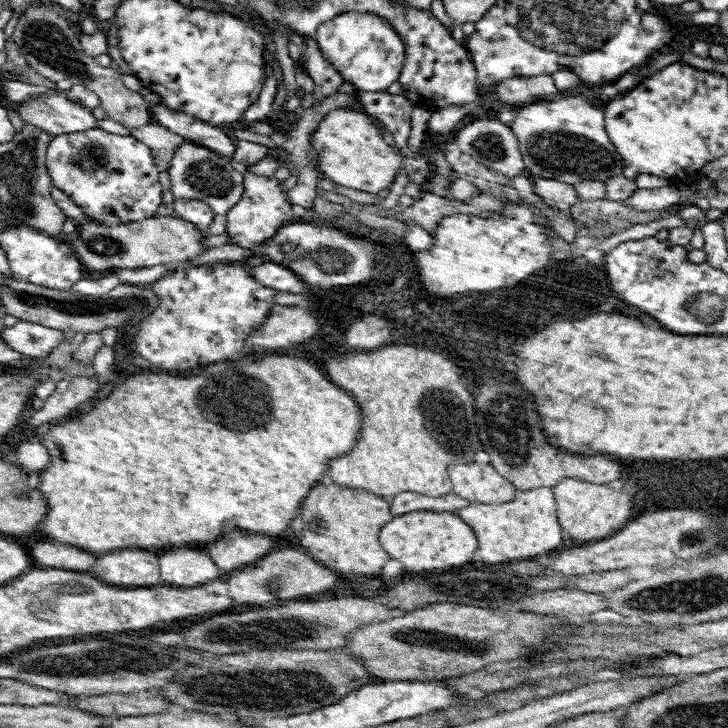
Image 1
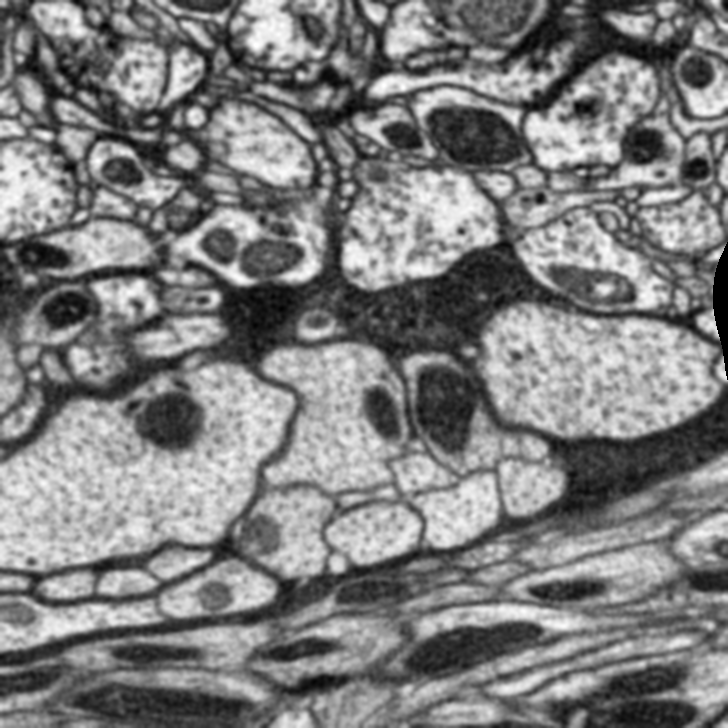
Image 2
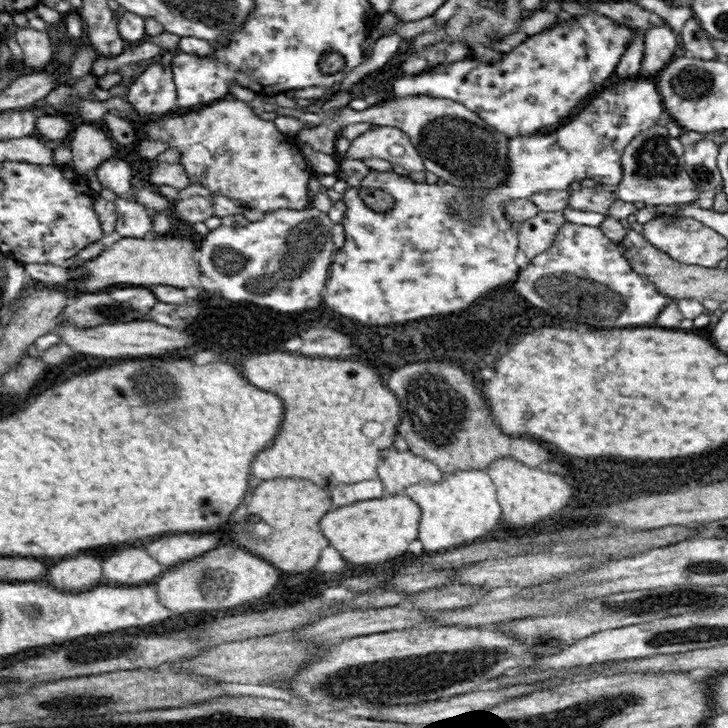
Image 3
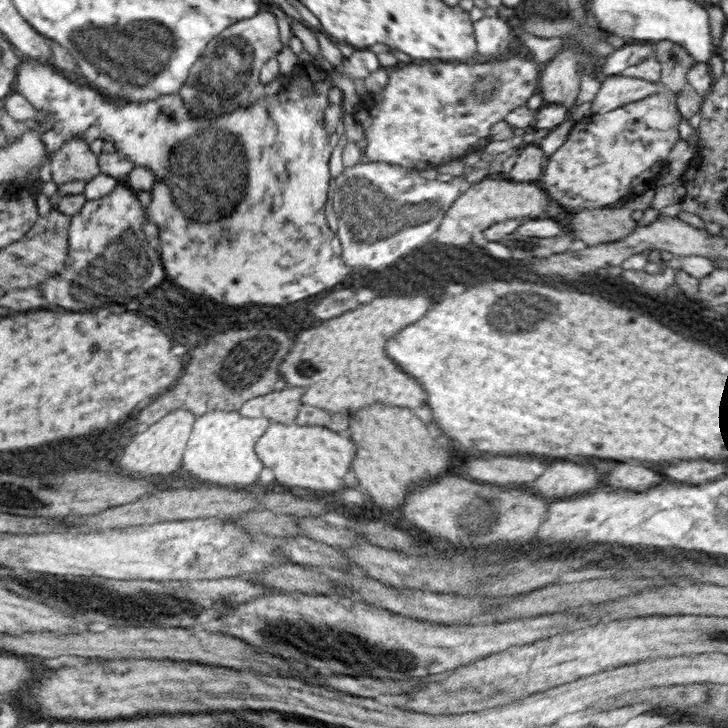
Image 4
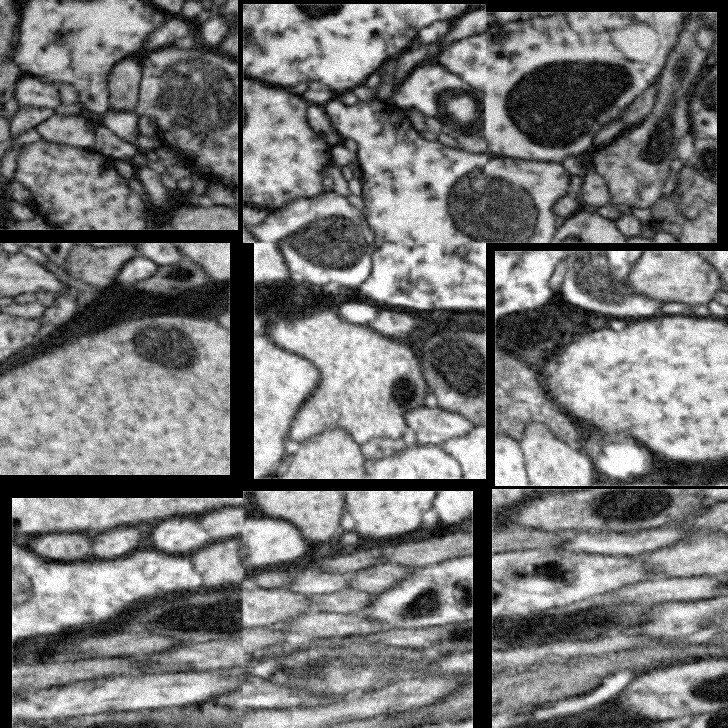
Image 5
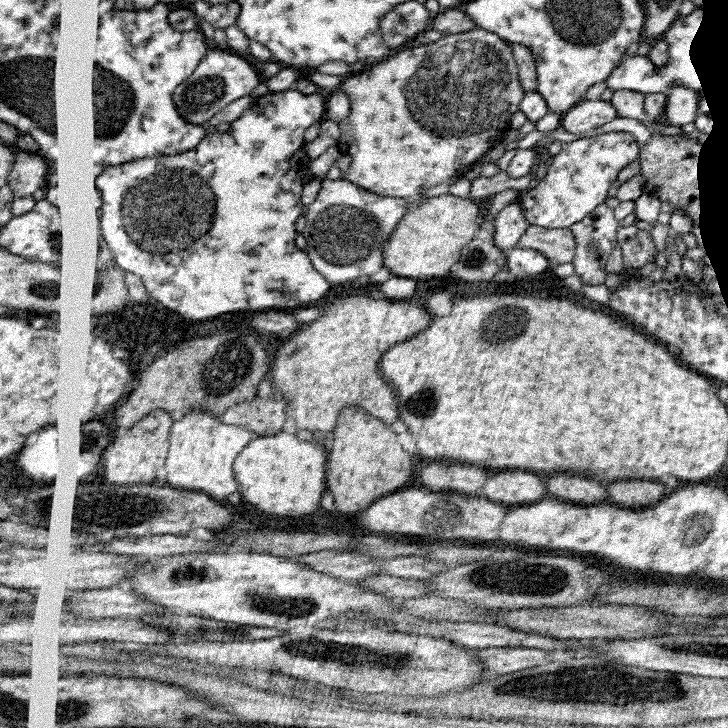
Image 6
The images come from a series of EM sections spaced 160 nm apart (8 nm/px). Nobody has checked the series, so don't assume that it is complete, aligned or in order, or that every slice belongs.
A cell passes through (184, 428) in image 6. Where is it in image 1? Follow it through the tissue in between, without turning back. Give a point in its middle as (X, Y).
(526, 527)

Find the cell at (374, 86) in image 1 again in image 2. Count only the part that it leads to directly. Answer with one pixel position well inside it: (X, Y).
(266, 32)

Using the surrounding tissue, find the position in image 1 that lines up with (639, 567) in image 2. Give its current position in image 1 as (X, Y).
(707, 582)

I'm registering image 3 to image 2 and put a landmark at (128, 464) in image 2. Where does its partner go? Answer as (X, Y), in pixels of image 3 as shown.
(119, 453)

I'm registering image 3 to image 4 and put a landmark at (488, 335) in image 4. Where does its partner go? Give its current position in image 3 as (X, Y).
(185, 404)

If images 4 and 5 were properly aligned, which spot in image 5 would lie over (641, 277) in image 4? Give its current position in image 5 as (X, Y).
(45, 321)

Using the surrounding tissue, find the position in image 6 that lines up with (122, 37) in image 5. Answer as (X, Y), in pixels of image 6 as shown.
(530, 25)

